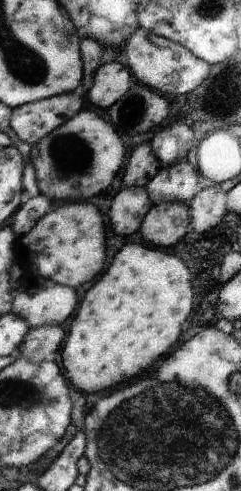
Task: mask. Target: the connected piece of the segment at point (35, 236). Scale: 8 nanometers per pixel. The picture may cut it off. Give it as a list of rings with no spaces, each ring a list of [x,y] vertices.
[[[70,202],[52,210],[22,238],[22,242],[38,274],[74,290],[96,280],[108,256],[104,218],[100,210],[88,202]]]

